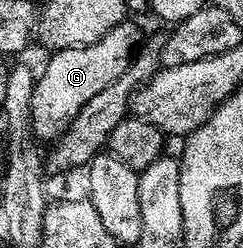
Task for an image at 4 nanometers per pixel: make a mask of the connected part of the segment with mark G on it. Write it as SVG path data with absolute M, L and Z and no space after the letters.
M128 20L120 22L106 36L102 36L102 40L89 46L55 51L51 55L52 59L45 64L44 71L39 71L33 88L32 130L41 143L55 142L74 120L74 116L82 112L82 104L86 104L86 100L98 96L102 88L114 84L114 80L126 72L142 38L142 34L130 23Z

